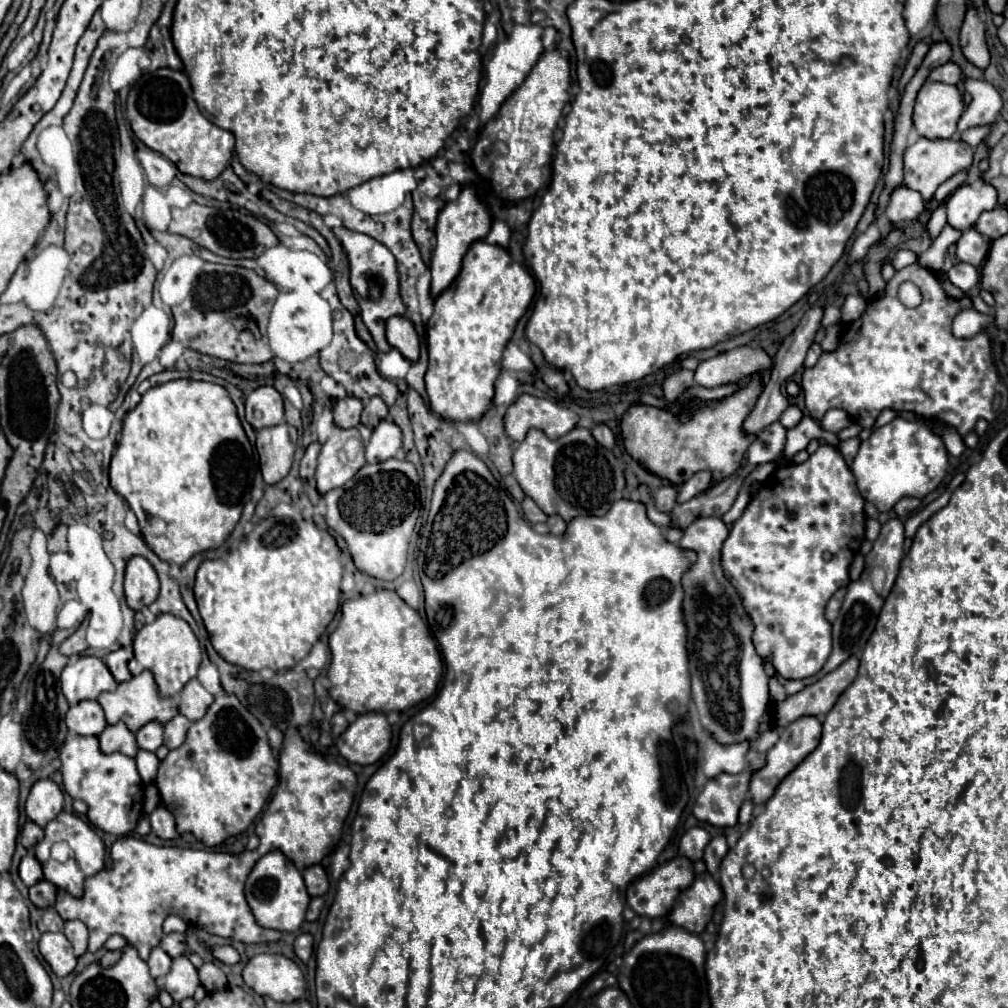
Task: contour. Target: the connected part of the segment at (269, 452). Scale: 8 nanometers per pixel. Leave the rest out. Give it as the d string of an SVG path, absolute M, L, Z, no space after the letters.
M287 423L257 431L255 447L259 453L259 467L265 483L277 483L289 473L296 449L292 439L298 439L298 432Z

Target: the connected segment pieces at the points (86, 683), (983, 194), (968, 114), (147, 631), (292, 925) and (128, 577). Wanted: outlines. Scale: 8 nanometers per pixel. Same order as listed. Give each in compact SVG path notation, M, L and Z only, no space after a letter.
M75 657L61 673L61 689L69 705L75 705L83 699L97 699L103 691L115 691L117 681L101 659Z
M983 183L979 189L963 185L953 195L949 195L945 205L947 205L947 223L953 229L965 231L975 225L977 217L983 211L995 209L997 191L989 183Z
M965 79L965 89L973 95L973 101L967 105L957 129L963 133L971 127L993 125L1001 111L1001 97L997 89L991 83L977 79Z
M157 615L157 619L151 625L141 627L133 639L133 647L135 661L131 661L131 673L139 675L143 669L153 671L155 683L159 685L159 693L163 697L177 695L185 687L185 683L197 675L201 663L201 647L197 651L197 637L191 631L189 623L177 619L175 615Z
M281 851L267 853L257 861L245 883L245 897L257 923L261 927L279 931L297 931L305 919L305 911L311 901L303 883L303 875Z
M131 557L124 575L124 593L127 605L133 611L151 605L159 595L159 579L145 557Z

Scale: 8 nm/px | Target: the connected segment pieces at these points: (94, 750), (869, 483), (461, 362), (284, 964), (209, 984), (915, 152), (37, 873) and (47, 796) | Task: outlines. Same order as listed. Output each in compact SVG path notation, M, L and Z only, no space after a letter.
M69 735L61 749L61 773L65 791L73 799L81 799L89 805L87 817L93 825L117 837L125 837L135 829L143 813L143 781L135 767L135 759L117 753L101 753L97 737Z
M895 417L891 423L873 429L869 439L859 447L853 461L853 475L865 501L873 503L879 511L891 511L893 505L905 495L925 497L935 491L947 473L947 453L943 471L943 441L923 421L907 421Z
M483 239L469 247L461 273L455 279L455 291L451 293L451 287L447 287L435 297L433 321L427 331L429 367L425 385L435 413L451 421L481 419L495 393L503 349L533 295L533 277L511 259L507 249Z
M255 955L245 971L245 985L259 995L269 995L279 1003L293 1003L303 997L307 983L299 965L283 955Z
M203 963L199 967L199 979L201 979L201 985L207 991L221 991L227 985L225 973L217 965L213 965L213 963Z
M919 137L913 145L905 151L905 187L913 187L913 191L919 191L923 201L931 201L933 193L941 183L945 183L949 177L953 177L959 171L967 171L973 161L973 149L963 141L953 139L925 139Z
M29 851L23 859L21 859L21 865L19 865L19 875L21 875L21 881L31 887L35 883L39 883L43 879L43 873L41 873L41 865L37 861L37 857L33 855L33 851Z
M41 779L31 787L27 797L27 815L37 825L45 827L51 819L55 819L63 809L63 793L57 783L51 779Z

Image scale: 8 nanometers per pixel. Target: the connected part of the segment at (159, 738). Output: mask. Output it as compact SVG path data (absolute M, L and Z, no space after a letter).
M155 721L153 723L147 723L145 727L141 727L135 733L135 737L137 737L137 745L141 749L155 753L161 747L161 743L163 743L163 725L161 723L155 723Z

